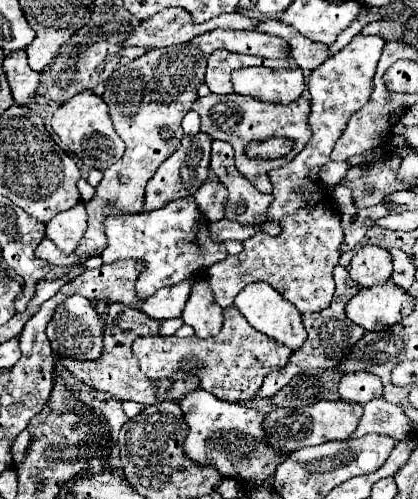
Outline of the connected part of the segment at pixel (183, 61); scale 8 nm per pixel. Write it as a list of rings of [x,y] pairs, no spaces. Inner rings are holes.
[[[216,28],[192,38],[186,44],[176,44],[176,46],[168,46],[160,50],[154,48],[154,50],[148,50],[144,56],[122,64],[108,78],[102,100],[108,104],[110,118],[114,122],[118,136],[126,144],[126,152],[116,164],[112,164],[104,172],[102,182],[96,186],[96,196],[86,204],[88,227],[76,252],[64,254],[54,246],[54,242],[44,238],[40,246],[36,248],[38,258],[56,266],[76,266],[82,254],[100,254],[106,248],[104,208],[108,204],[114,204],[116,208],[124,208],[124,214],[134,214],[142,210],[144,190],[146,190],[148,180],[158,170],[158,166],[180,148],[181,140],[185,135],[180,122],[190,110],[192,102],[198,98],[196,90],[204,82],[208,56],[218,48],[232,48],[232,52],[236,54],[254,54],[262,58],[284,58],[290,54],[288,42],[278,36],[256,32],[256,30],[250,32],[250,30]],[[162,126],[168,126],[176,132],[176,140],[172,140],[172,144],[164,144],[164,140],[160,140]]]

